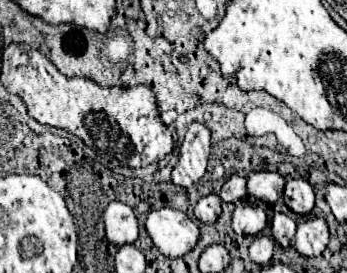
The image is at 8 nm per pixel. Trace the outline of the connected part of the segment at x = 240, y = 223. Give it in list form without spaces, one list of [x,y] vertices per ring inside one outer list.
[[[242,202],[236,206],[236,210],[232,212],[232,228],[236,234],[242,236],[254,236],[258,232],[262,232],[262,228],[266,226],[266,212],[260,206]]]

